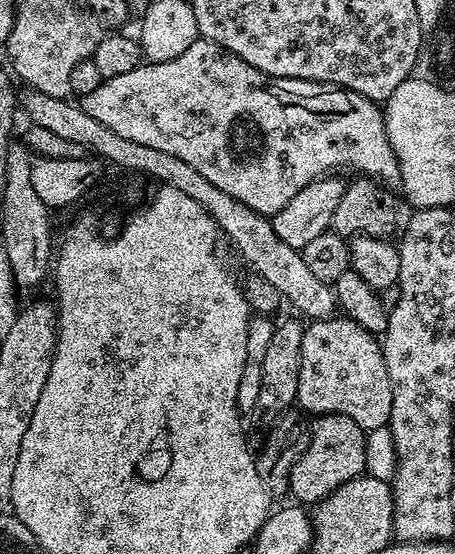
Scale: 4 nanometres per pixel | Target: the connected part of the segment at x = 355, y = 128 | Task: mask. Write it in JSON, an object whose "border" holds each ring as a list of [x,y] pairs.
{"border":[[[197,39],[192,42],[189,46],[189,50],[185,54],[179,54],[177,58],[172,60],[166,60],[165,62],[141,62],[133,70],[129,70],[126,74],[117,74],[117,78],[109,78],[101,82],[101,86],[97,86],[97,90],[93,90],[93,94],[82,97],[81,107],[83,108],[85,114],[89,114],[91,118],[95,118],[97,122],[101,123],[103,126],[108,127],[109,130],[113,130],[114,134],[119,134],[122,138],[129,138],[132,142],[139,142],[144,146],[151,146],[156,150],[161,150],[162,153],[173,154],[176,158],[181,158],[186,165],[193,166],[193,169],[197,170],[202,177],[207,178],[214,186],[217,186],[218,189],[223,190],[226,194],[232,195],[239,202],[243,202],[245,206],[249,207],[250,210],[256,211],[257,214],[266,216],[268,218],[276,216],[278,212],[283,208],[289,206],[289,202],[293,198],[297,198],[297,194],[301,194],[301,190],[305,186],[309,186],[314,180],[320,180],[322,176],[334,173],[335,168],[348,168],[349,171],[355,172],[351,174],[358,174],[363,178],[370,178],[372,180],[378,180],[380,184],[384,186],[391,186],[399,180],[399,163],[397,162],[397,154],[393,150],[393,146],[389,138],[387,137],[387,122],[385,119],[385,112],[382,107],[376,101],[365,98],[361,94],[357,94],[353,90],[348,88],[339,88],[335,84],[322,84],[321,82],[313,82],[312,80],[298,80],[297,78],[281,78],[280,76],[268,76],[264,74],[261,70],[257,70],[253,66],[249,66],[249,62],[245,62],[241,58],[237,58],[237,54],[233,54],[229,50],[225,50],[220,46],[220,44],[214,44],[212,40]]]}

